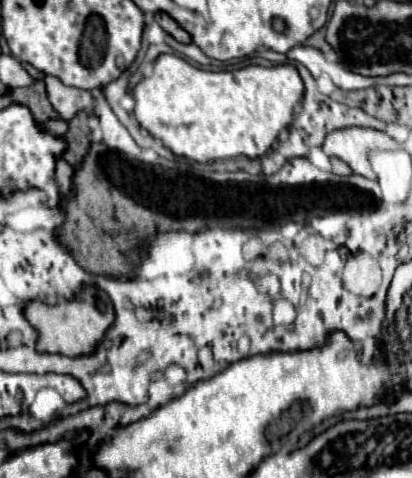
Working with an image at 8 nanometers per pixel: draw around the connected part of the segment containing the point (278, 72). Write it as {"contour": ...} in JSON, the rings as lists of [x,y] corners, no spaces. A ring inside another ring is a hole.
{"contour":[[[164,53],[154,61],[152,75],[144,77],[132,89],[136,101],[132,113],[140,127],[162,139],[174,155],[184,155],[200,163],[230,159],[236,155],[254,159],[262,157],[278,133],[292,123],[292,111],[302,101],[302,93],[304,85],[294,65],[276,65],[270,69],[252,65],[236,71],[204,71],[172,53]]]}

